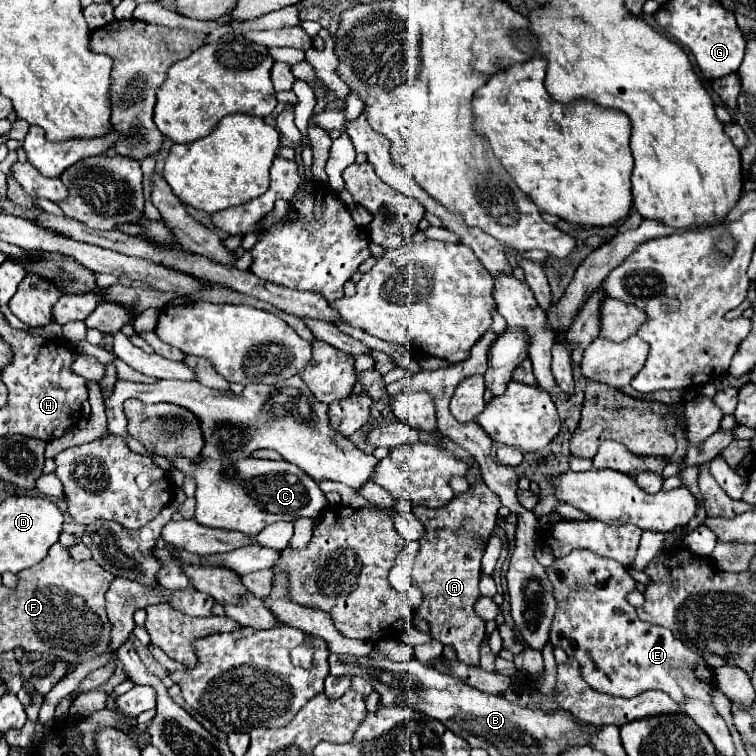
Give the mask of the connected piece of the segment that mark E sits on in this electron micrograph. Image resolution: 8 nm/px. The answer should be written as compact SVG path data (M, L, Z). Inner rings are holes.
M573 550L567 558L559 558L553 566L547 568L547 574L555 586L557 612L551 626L551 642L553 646L561 646L569 656L579 658L583 678L587 684L599 692L615 694L623 698L631 698L641 694L643 690L663 690L675 698L675 702L683 704L685 696L701 698L709 702L709 692L713 690L713 672L711 668L693 654L683 642L679 642L671 630L647 624L637 618L635 608L625 600L625 594L635 590L635 580L627 574L619 562L609 558L599 558L589 550Z

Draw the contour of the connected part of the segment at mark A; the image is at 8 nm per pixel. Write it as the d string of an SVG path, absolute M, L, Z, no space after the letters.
M481 480L471 484L467 492L455 494L455 498L441 508L413 506L415 516L425 526L413 566L413 582L423 590L419 616L429 622L431 636L441 644L451 644L457 650L457 658L469 666L479 666L479 646L485 636L485 620L473 610L475 600L481 596L477 588L483 556L481 542L485 542L495 528L499 506L499 496Z

